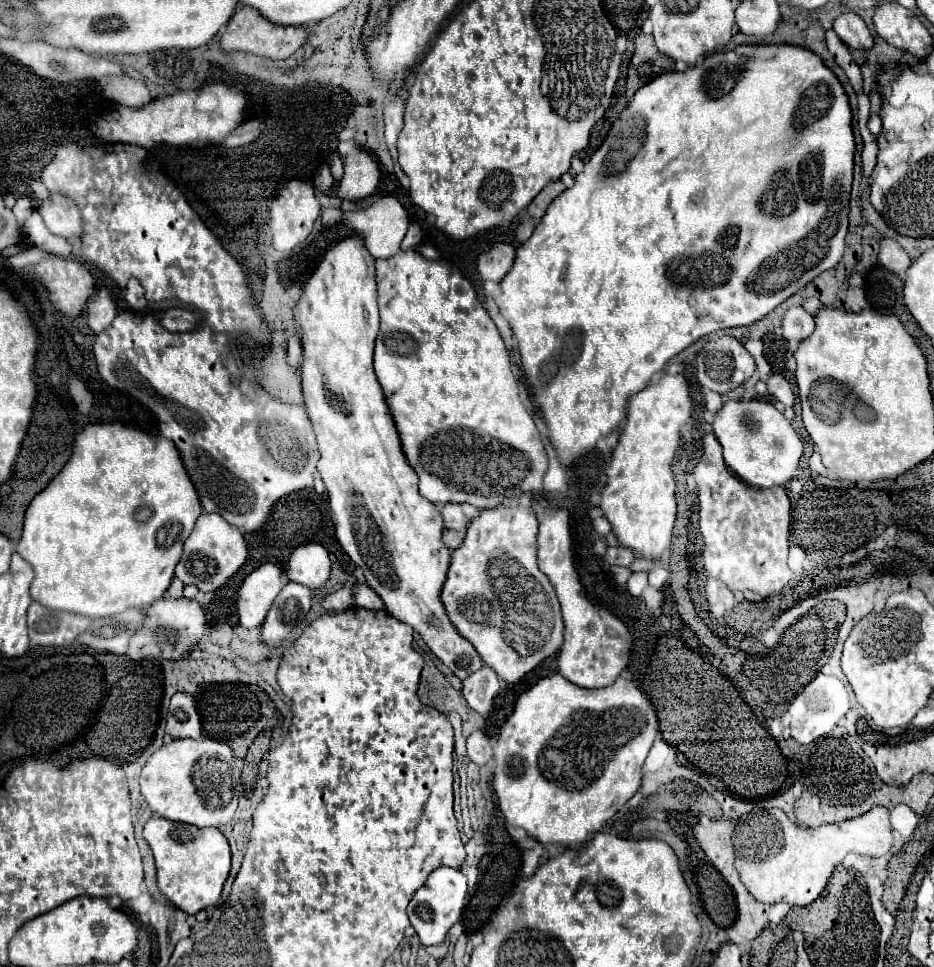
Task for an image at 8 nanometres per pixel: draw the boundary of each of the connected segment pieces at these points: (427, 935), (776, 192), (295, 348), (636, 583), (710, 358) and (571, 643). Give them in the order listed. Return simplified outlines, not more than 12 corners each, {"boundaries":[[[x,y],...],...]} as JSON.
{"boundaries":[[[441,867],[407,907],[421,945],[461,919],[467,877]],[[797,45],[635,93],[495,299],[561,465],[841,261]],[[300,335],[289,338],[287,362],[298,367],[301,362],[302,347]],[[633,573],[627,591],[639,597],[647,585],[647,573]],[[713,337],[697,353],[701,387],[727,393],[755,361],[735,337]],[[541,493],[539,567],[561,603],[559,673],[613,685],[631,635],[593,605],[573,565],[569,513]]]}

